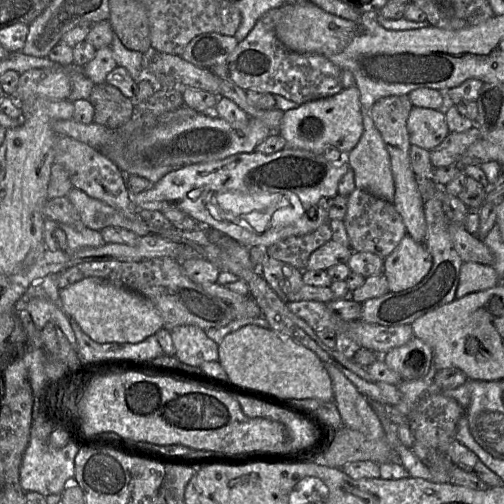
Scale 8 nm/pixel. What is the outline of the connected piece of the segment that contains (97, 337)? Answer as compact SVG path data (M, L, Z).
M88 277L60 290L67 314L98 343L138 343L164 328L156 306L143 295L107 280Z

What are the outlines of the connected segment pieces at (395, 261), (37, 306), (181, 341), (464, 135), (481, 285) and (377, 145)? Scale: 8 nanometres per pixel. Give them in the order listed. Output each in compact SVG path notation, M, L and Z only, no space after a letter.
M405 234L393 252L383 261L382 273L387 278L389 292L401 292L415 286L429 273L432 264L432 256L425 243L416 242Z
M31 298L26 306L33 324L39 331L47 324L59 326L71 347L77 352L77 341L66 315L52 302L45 298Z
M181 325L170 330L175 357L191 367L218 361L218 344L206 332L194 325Z
M477 125L464 132L450 133L443 142L430 151L434 168L458 164L461 155L475 141L482 139Z
M464 262L460 269L456 299L497 286L499 276L491 265L476 262Z
M370 111L363 116L363 134L348 153L348 164L354 172L356 188L393 202L395 184L390 156Z

